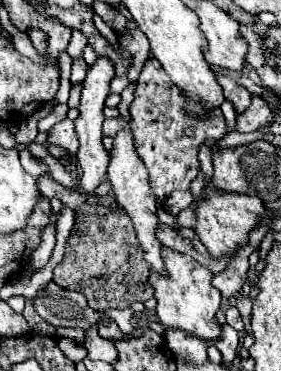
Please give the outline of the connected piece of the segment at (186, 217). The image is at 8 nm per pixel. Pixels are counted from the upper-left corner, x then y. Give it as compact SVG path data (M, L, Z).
M194 202L186 209L182 210L177 216L181 227L193 228L196 224L196 213Z

